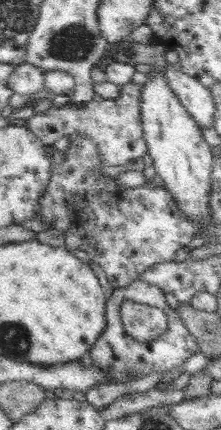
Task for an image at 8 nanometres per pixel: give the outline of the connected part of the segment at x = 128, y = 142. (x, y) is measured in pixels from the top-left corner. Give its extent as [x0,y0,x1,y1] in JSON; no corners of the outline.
[27,83,148,166]

